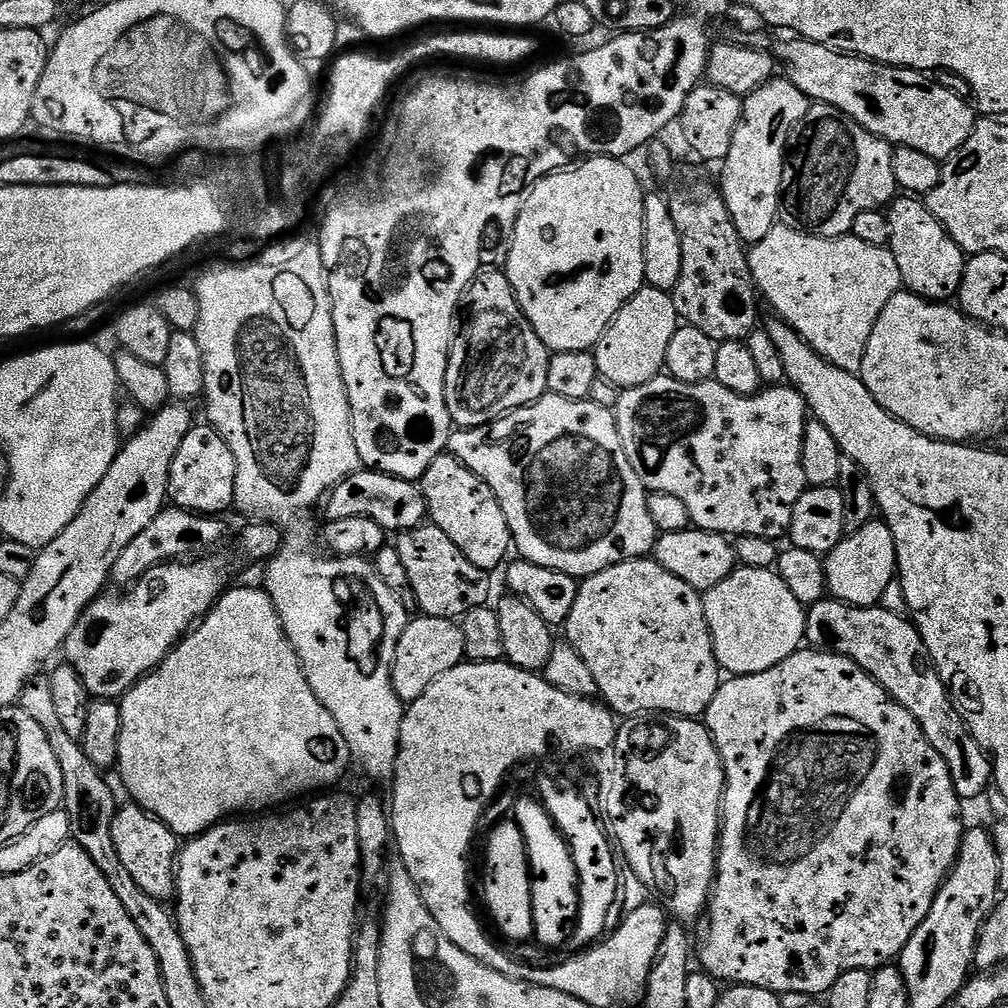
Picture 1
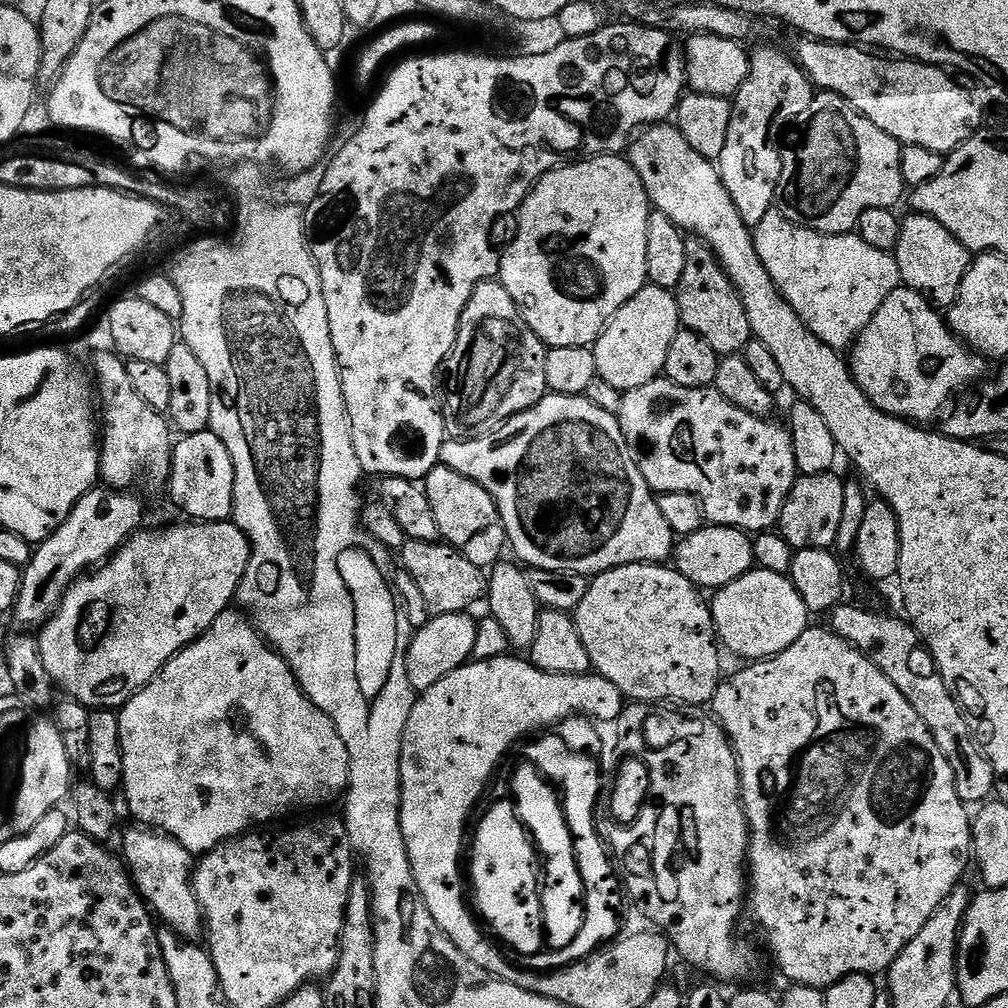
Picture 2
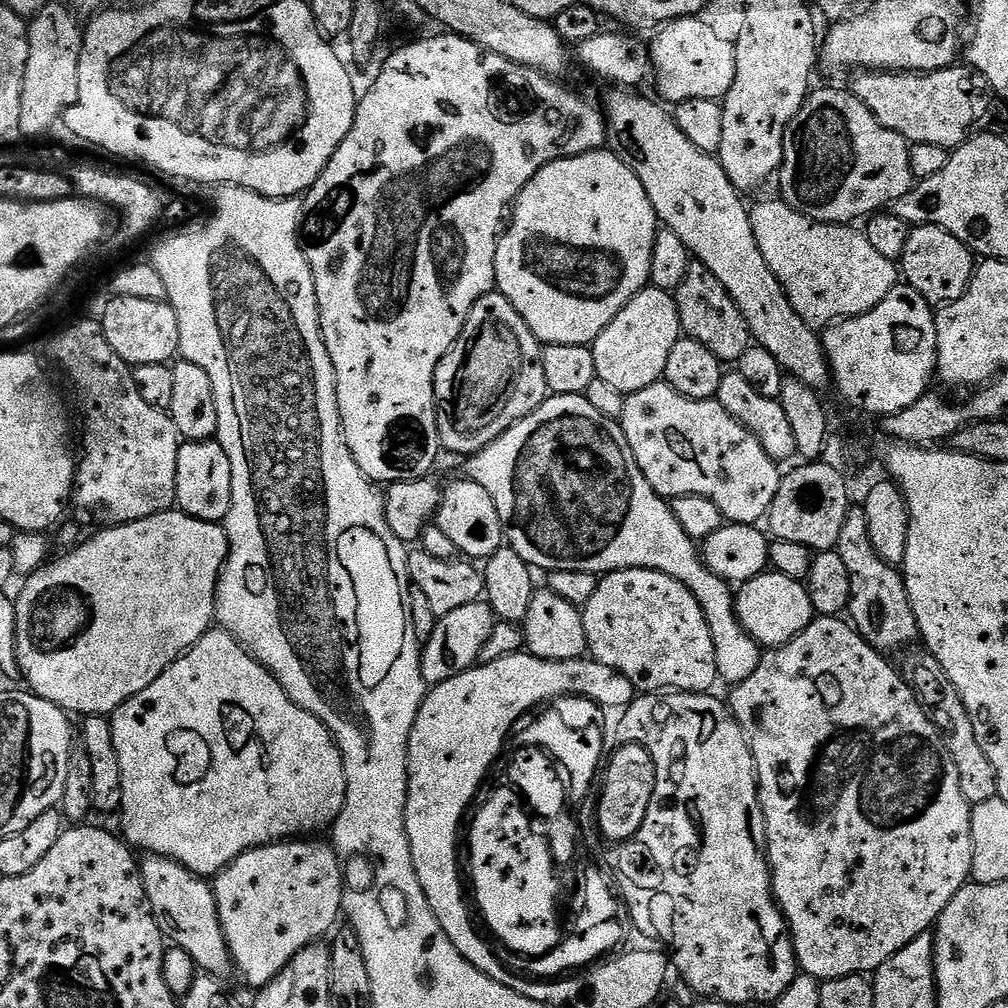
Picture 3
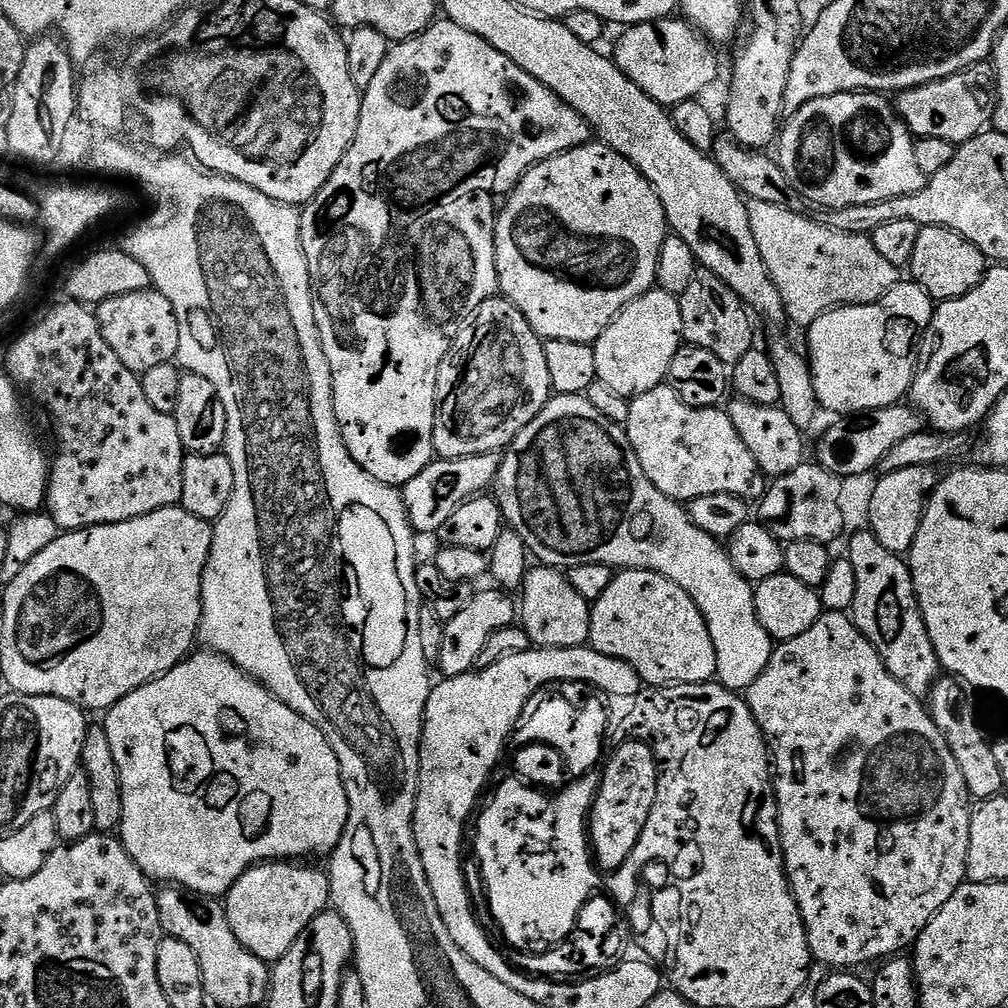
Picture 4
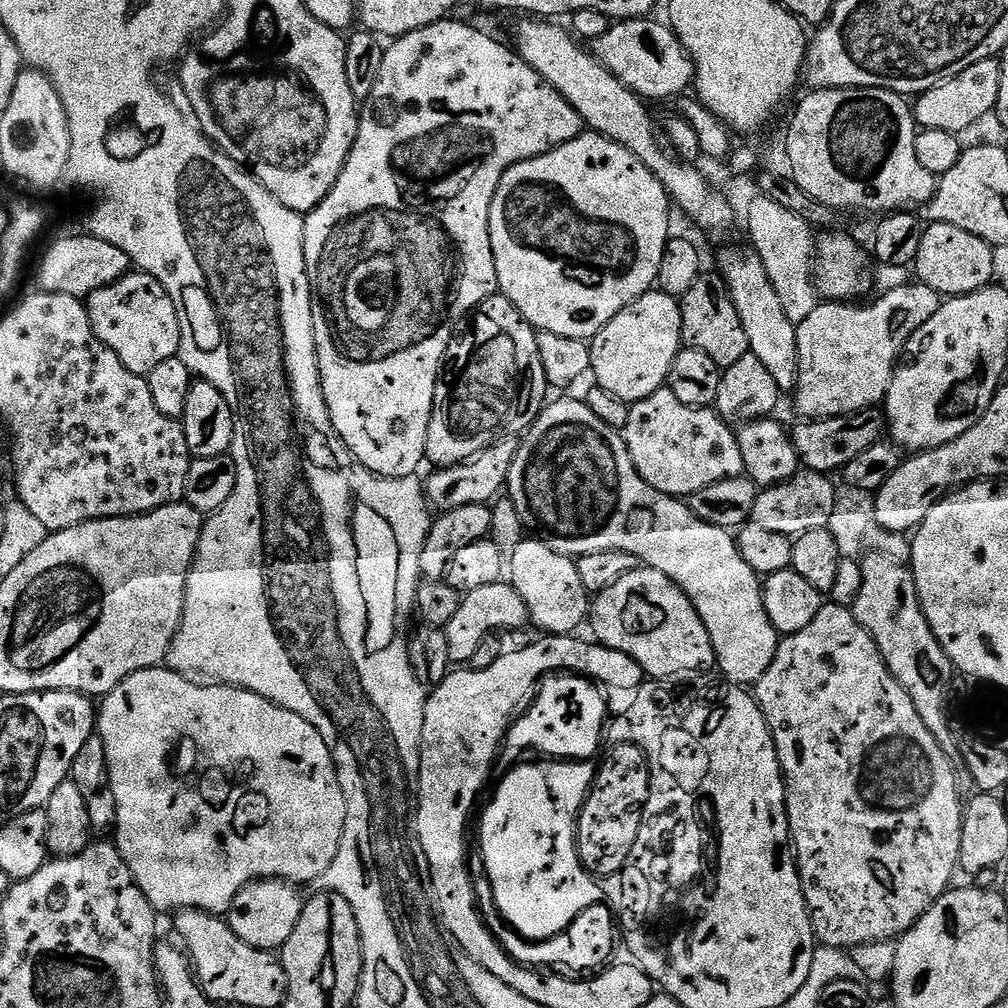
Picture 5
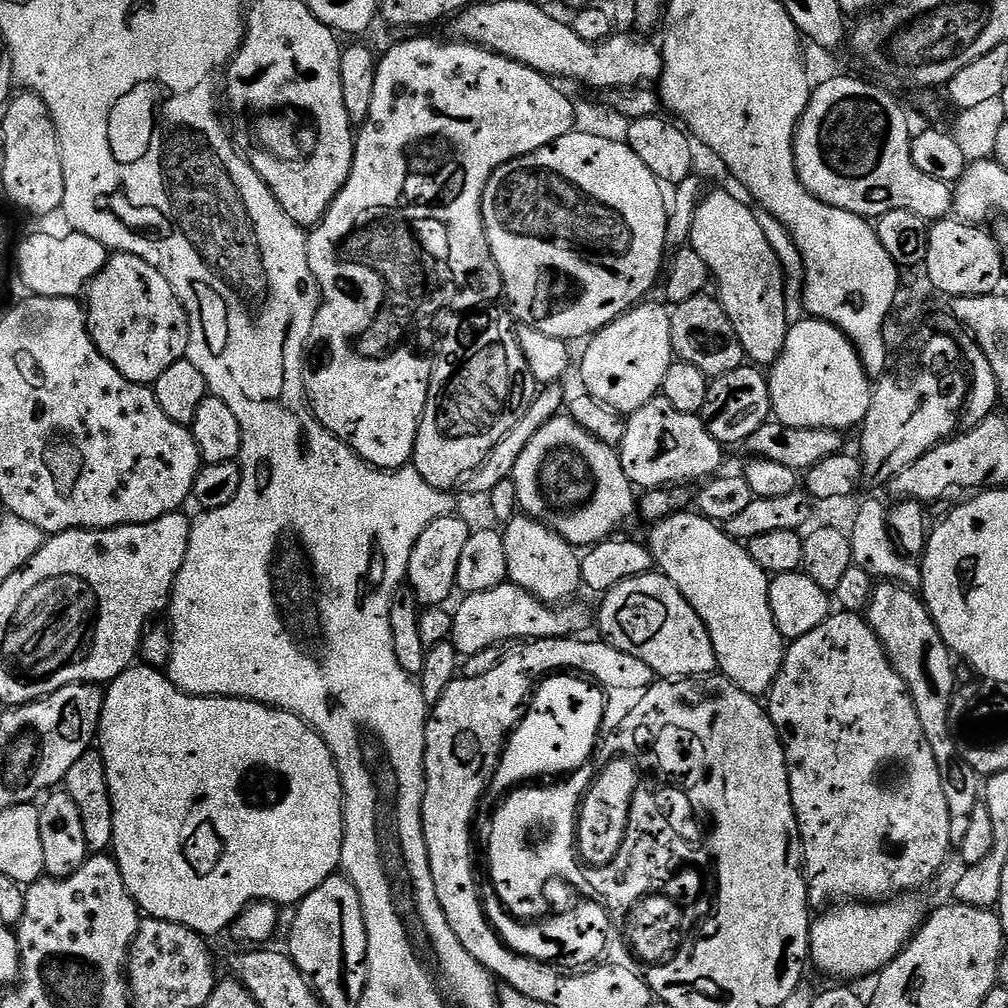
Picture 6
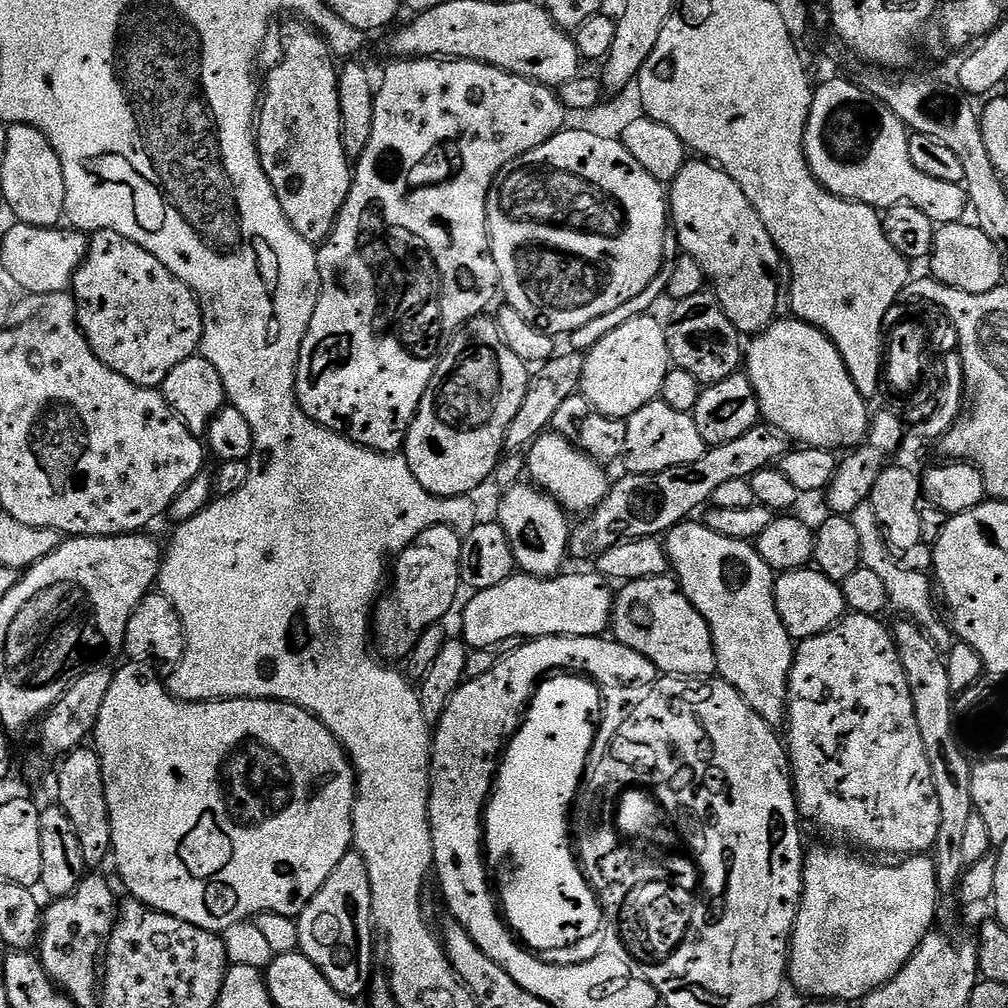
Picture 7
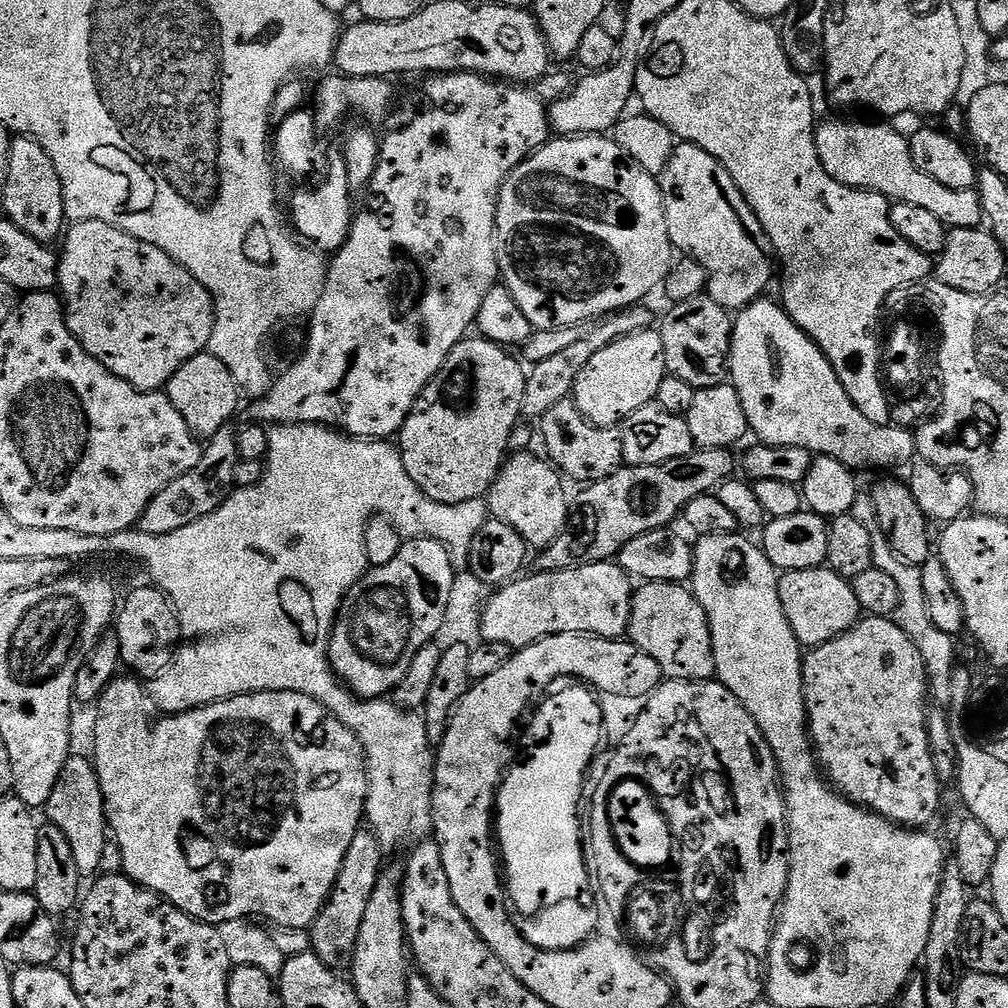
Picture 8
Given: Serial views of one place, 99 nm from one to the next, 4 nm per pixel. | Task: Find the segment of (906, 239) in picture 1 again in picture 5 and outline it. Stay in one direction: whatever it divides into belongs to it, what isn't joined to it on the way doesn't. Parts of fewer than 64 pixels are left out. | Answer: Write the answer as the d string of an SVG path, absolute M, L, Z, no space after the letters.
M929 223L922 234L922 242L918 245L914 276L919 283L930 286L944 298L974 294L993 283L995 255L997 253L991 244L966 230L958 230L958 226Z

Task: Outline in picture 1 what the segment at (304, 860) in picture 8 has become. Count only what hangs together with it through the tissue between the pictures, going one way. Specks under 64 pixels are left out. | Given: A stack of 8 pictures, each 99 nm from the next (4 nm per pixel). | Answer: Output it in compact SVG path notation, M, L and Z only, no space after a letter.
M260 586L229 587L217 600L216 605L208 611L207 616L199 621L198 627L172 649L158 668L140 679L123 696L119 705L122 714L122 734L118 746L118 773L120 772L121 778L124 779L124 788L132 795L129 796L131 803L144 808L151 816L157 816L177 838L200 836L225 818L232 818L237 814L260 814L265 810L275 809L272 808L275 804L284 804L295 796L307 797L309 794L331 789L339 785L336 783L347 774L348 764L350 765L352 760L352 752L348 749L346 738L342 738L338 722L334 722L330 710L326 710L326 706L318 702L314 690L310 690L310 682L306 682L302 662L282 630L278 610L274 610L274 602Z

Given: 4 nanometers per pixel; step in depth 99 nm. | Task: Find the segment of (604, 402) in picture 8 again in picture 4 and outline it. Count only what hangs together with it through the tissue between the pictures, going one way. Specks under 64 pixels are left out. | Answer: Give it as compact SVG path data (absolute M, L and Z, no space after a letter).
M653 290L642 294L617 314L612 325L597 338L596 378L623 396L635 398L667 381L670 362L682 346L682 310L677 297Z

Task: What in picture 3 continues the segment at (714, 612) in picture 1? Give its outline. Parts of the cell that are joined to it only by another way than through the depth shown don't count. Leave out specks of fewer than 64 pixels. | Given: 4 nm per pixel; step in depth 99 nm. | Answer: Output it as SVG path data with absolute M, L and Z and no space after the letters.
M771 570L758 578L739 585L735 593L736 616L740 624L755 638L756 643L768 650L775 650L789 644L814 618L810 594L801 581L786 578L786 574L778 574Z

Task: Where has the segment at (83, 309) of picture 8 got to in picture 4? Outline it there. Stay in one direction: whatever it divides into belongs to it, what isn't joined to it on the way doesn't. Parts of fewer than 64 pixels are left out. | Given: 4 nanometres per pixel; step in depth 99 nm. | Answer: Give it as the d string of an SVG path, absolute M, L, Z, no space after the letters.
M149 290L115 296L99 304L95 314L96 321L100 323L102 338L106 338L106 346L118 354L122 366L131 372L143 374L154 366L170 364L176 360L180 341L178 318L174 314L174 306L170 306L170 302L160 292Z

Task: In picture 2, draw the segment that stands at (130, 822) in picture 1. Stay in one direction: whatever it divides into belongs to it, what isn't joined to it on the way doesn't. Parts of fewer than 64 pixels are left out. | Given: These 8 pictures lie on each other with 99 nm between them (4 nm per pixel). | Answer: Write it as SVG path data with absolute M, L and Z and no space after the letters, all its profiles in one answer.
M132 826L124 836L122 863L132 877L137 892L165 928L177 932L183 940L195 941L202 932L202 917L192 889L194 856L171 836L144 826Z

